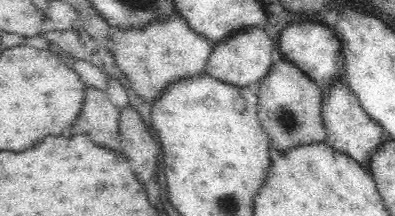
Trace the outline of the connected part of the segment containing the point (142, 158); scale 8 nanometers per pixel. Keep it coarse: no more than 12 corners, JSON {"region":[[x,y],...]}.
{"region":[[135,107],[120,108],[123,155],[155,177],[161,149]]}

